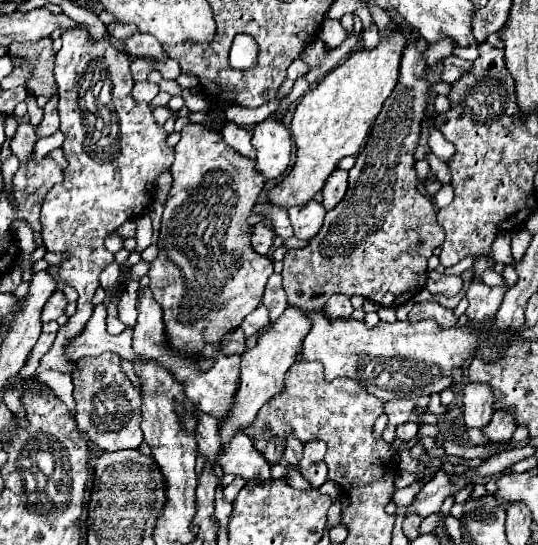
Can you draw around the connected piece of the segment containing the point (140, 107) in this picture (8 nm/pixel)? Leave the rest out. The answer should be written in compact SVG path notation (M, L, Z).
M85 26L63 30L61 40L63 46L55 56L55 82L59 86L61 96L57 112L61 116L61 132L65 134L63 150L69 166L65 168L65 180L61 184L55 184L41 202L41 234L43 244L49 252L69 252L69 260L59 266L59 276L63 282L77 290L79 300L77 312L67 320L65 326L59 328L57 338L51 350L41 358L35 376L45 370L69 374L77 370L77 362L71 362L65 356L65 346L67 342L71 342L71 338L77 338L87 326L87 320L93 314L91 298L99 288L99 274L113 262L113 254L105 250L103 240L107 238L107 234L115 232L123 222L137 218L141 212L149 208L155 178L169 170L173 164L173 148L165 142L167 134L163 126L157 126L147 104L135 104L135 100L131 98L133 78L129 72L129 58L123 52L117 52L109 42L93 40Z

